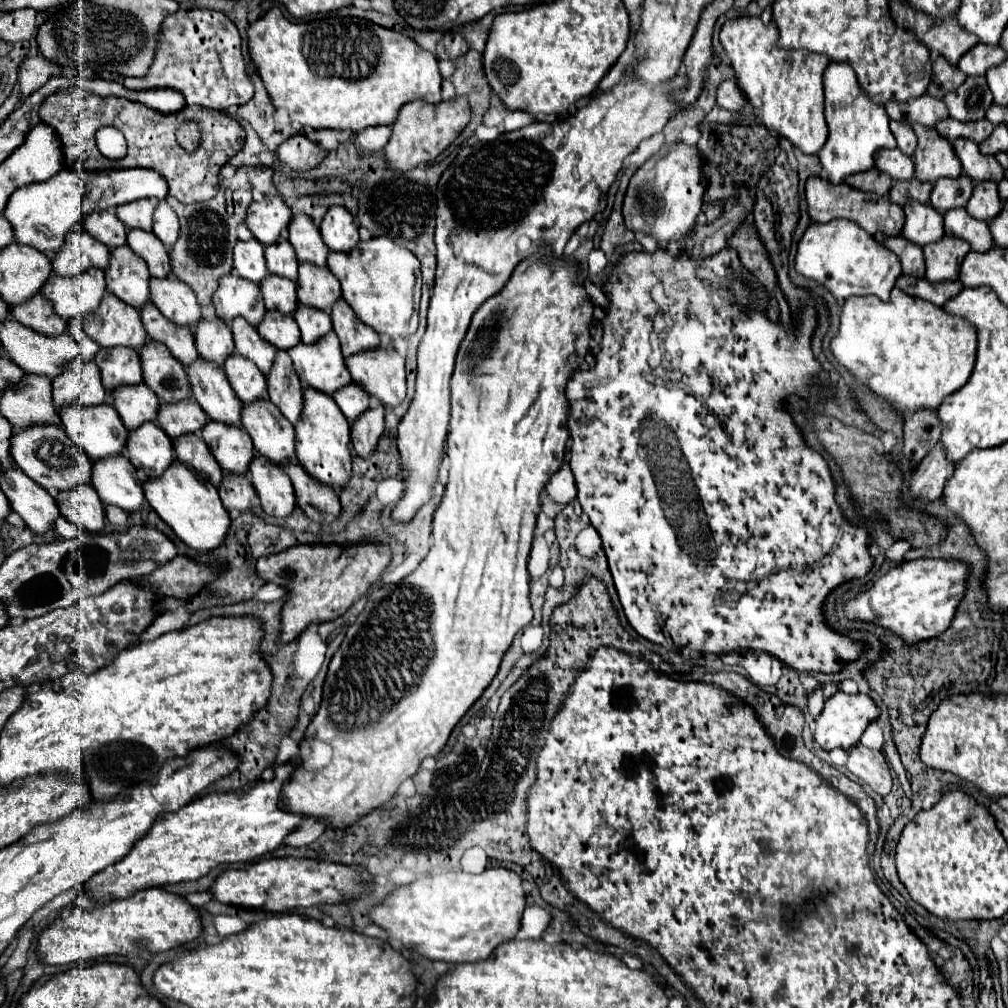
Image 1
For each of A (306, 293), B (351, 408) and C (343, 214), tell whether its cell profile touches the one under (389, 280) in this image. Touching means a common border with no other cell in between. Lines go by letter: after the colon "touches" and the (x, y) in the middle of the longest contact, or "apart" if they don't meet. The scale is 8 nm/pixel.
A: touches (336, 278)
B: apart
C: touches (346, 250)

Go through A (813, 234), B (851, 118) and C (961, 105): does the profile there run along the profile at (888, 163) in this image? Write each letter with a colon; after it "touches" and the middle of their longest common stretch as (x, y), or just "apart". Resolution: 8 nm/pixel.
A: apart
B: touches (880, 149)
C: apart

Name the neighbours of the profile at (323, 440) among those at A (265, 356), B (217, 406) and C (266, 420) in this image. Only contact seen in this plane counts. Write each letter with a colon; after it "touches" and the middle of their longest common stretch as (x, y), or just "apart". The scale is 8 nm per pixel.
A: apart
B: apart
C: touches (296, 441)

